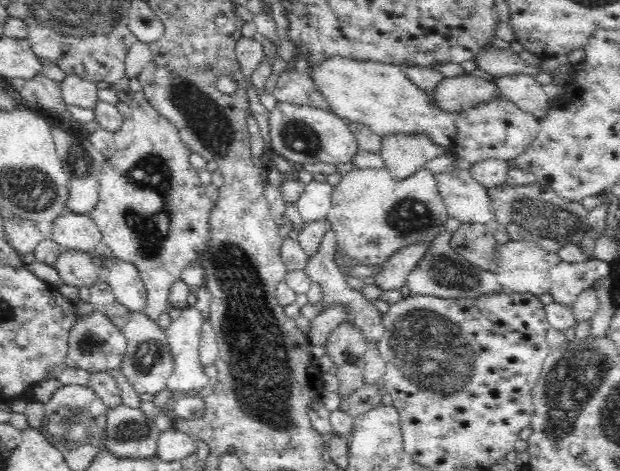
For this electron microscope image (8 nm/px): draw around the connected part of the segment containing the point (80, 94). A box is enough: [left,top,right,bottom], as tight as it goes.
[60,74,99,108]

